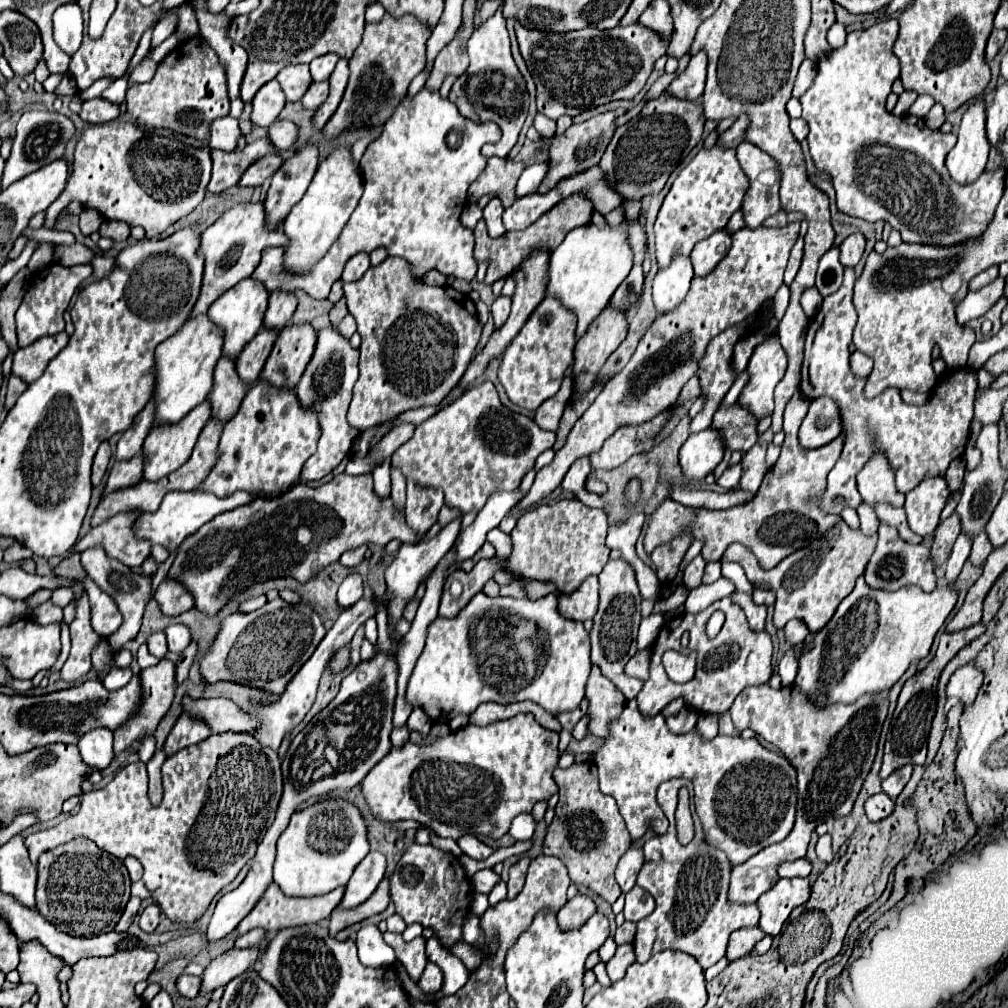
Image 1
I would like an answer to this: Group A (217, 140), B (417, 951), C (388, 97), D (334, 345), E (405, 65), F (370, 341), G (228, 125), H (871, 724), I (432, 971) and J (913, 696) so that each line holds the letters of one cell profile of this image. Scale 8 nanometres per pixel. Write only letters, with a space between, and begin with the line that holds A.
A G
B
C E
D
F
H
I
J

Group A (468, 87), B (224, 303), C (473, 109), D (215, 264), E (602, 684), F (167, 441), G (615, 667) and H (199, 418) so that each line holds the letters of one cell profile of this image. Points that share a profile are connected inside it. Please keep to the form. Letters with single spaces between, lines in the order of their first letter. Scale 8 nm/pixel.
A C
B
D
E
F H
G

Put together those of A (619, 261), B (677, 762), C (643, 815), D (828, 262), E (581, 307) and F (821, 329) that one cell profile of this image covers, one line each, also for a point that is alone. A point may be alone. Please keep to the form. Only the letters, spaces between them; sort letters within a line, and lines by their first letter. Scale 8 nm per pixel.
A E
B C
D
F

